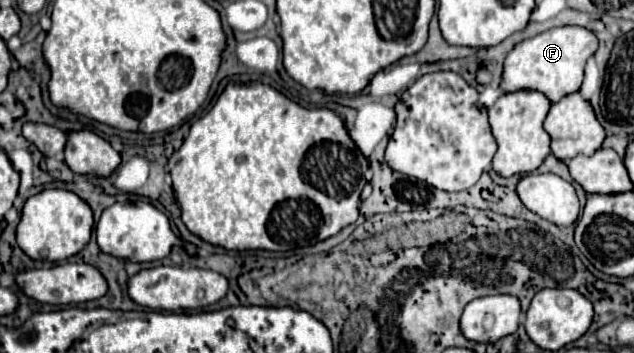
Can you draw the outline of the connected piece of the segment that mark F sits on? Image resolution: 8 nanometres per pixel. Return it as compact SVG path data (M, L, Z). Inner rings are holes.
M561 26L527 38L507 54L503 68L503 90L515 92L519 88L541 90L551 102L579 90L583 82L585 62L597 50L597 36L583 26Z

